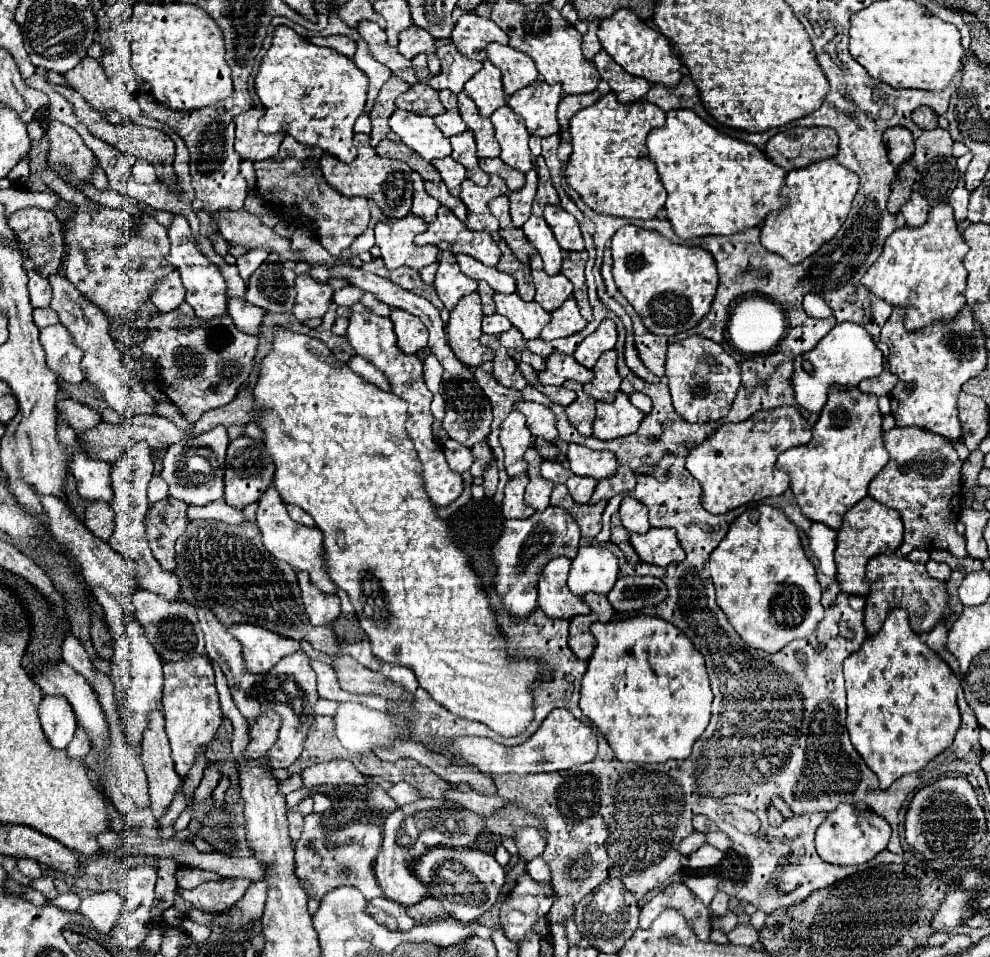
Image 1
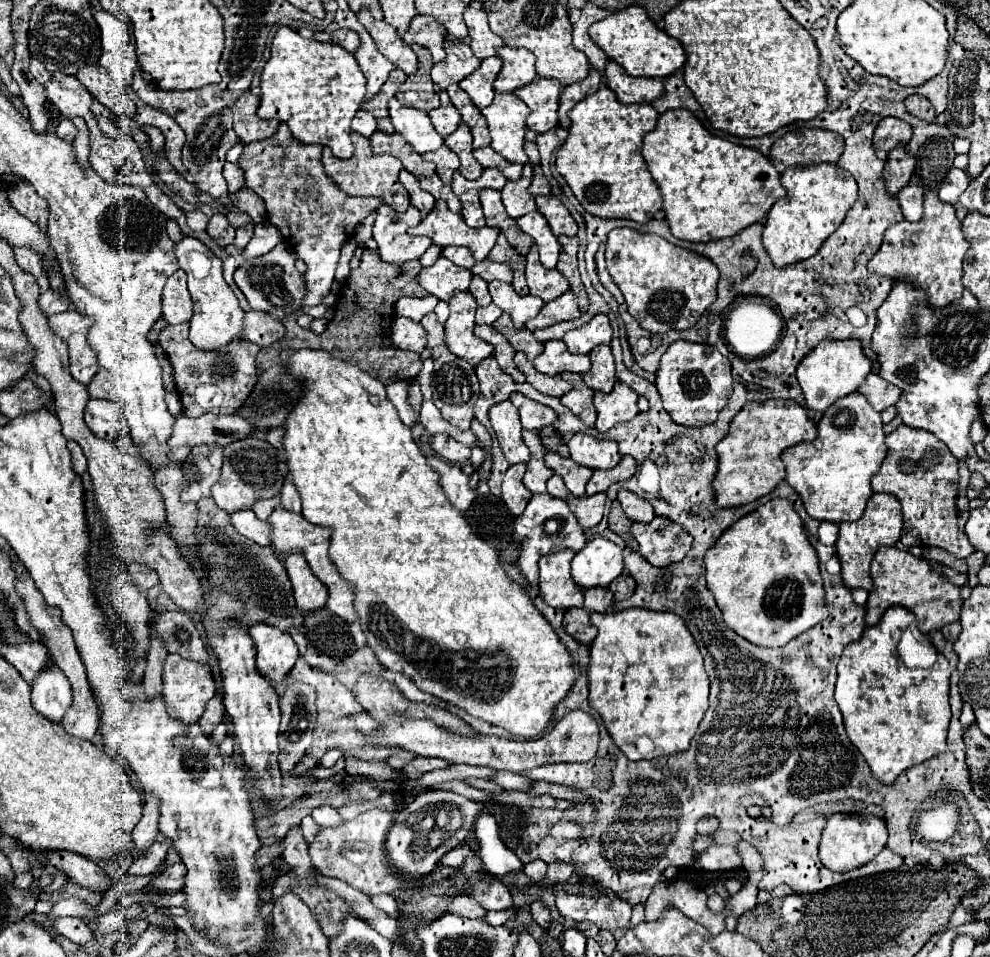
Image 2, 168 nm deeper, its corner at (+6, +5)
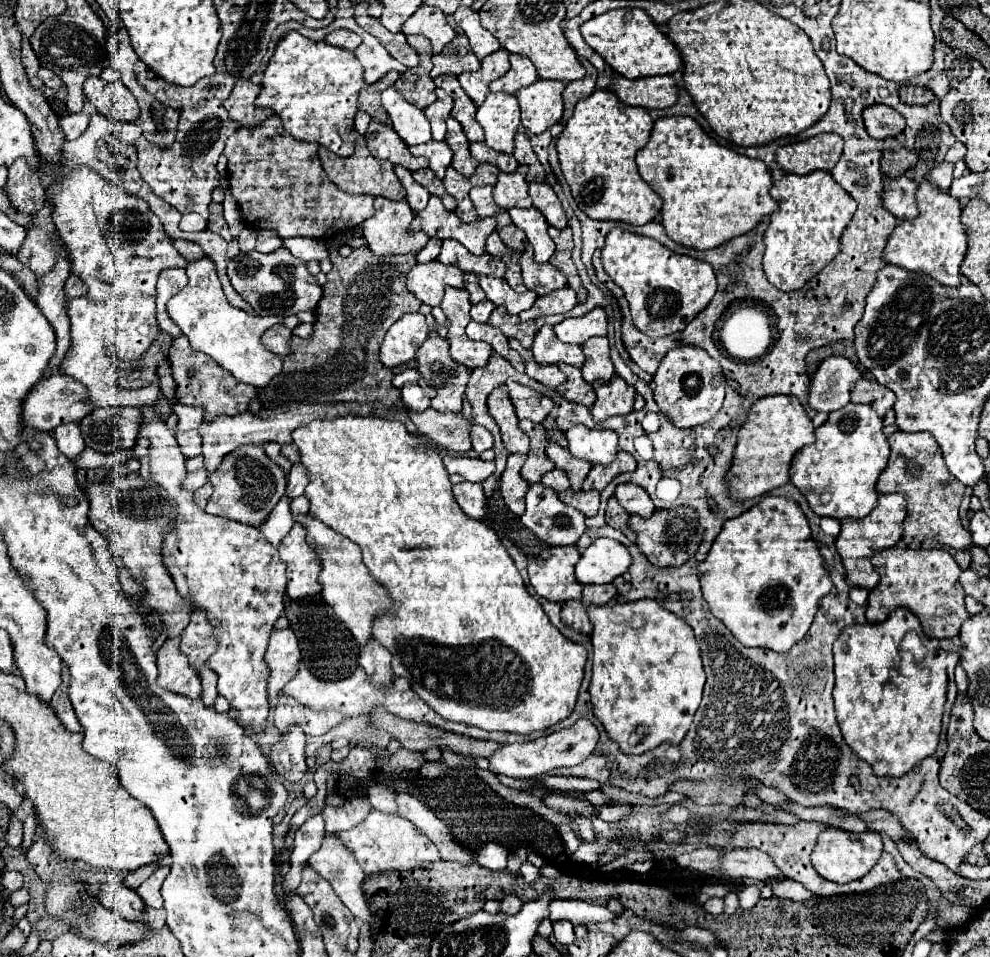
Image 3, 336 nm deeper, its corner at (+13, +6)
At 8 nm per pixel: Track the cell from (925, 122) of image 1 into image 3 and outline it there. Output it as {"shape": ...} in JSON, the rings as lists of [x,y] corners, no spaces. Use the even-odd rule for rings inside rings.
{"shape":[[[903,85],[899,89],[899,95],[905,105],[929,105],[931,101],[935,101],[935,95],[927,87],[913,87],[913,85],[905,87]]]}

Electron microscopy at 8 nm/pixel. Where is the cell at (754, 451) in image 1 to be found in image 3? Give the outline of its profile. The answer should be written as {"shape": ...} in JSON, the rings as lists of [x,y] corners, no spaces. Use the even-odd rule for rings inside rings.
{"shape":[[[771,395],[755,401],[755,405],[747,413],[747,421],[737,433],[733,463],[725,477],[729,497],[735,501],[745,501],[785,485],[789,481],[791,457],[799,447],[813,443],[813,431],[815,427],[797,397]]]}

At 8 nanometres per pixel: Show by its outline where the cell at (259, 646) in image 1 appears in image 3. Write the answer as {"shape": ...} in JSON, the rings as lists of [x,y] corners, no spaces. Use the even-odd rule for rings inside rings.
{"shape":[[[273,629],[265,653],[265,663],[269,667],[267,693],[271,701],[277,699],[281,689],[295,677],[299,661],[301,661],[301,651],[295,633],[291,629]]]}

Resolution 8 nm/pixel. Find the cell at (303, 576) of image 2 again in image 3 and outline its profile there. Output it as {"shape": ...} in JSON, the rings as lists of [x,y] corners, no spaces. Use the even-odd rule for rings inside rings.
{"shape":[[[293,525],[279,545],[279,559],[287,565],[287,595],[291,599],[303,599],[321,591],[317,581],[319,557],[305,543],[305,529]]]}

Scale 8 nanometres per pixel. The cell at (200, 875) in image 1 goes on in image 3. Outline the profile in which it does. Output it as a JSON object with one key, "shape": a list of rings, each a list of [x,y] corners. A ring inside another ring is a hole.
{"shape":[[[161,865],[147,881],[143,881],[135,891],[137,895],[145,901],[145,905],[149,907],[155,907],[155,909],[161,909],[163,907],[163,897],[161,897],[161,885],[165,881],[169,873],[169,867],[167,865]]]}

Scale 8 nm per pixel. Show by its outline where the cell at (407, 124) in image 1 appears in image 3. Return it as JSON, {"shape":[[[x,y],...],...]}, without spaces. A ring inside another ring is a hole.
{"shape":[[[389,87],[381,93],[381,101],[383,101],[387,115],[393,121],[393,129],[407,145],[427,143],[431,139],[431,127],[429,127],[427,117],[423,115],[423,111],[407,101],[403,101],[403,97],[393,87]]]}

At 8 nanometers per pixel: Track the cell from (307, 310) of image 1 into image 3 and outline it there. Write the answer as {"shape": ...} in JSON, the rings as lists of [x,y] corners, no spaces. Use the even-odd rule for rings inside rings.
{"shape":[[[277,115],[269,117],[255,129],[237,129],[225,145],[225,157],[229,159],[229,183],[231,193],[237,199],[249,227],[253,229],[275,229],[281,239],[289,237],[311,237],[323,239],[331,237],[335,231],[345,231],[361,225],[373,213],[373,197],[371,195],[349,195],[341,191],[335,183],[329,181],[321,161],[317,157],[319,145],[297,141],[285,133],[281,119]]]}

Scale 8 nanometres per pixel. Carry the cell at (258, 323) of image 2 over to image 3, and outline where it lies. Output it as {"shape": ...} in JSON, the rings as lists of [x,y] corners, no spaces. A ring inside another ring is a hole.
{"shape":[[[273,325],[271,329],[263,331],[261,341],[263,341],[265,349],[269,349],[269,351],[281,355],[281,357],[285,357],[285,355],[291,353],[289,343],[287,343],[289,337],[291,337],[291,329],[287,329],[285,325]]]}

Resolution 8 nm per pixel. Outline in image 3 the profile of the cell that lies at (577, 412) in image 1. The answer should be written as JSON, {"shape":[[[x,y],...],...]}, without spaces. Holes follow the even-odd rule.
{"shape":[[[559,365],[559,369],[567,375],[567,381],[557,387],[557,393],[563,395],[567,401],[591,407],[595,403],[595,391],[593,387],[581,377],[581,369],[571,365]]]}

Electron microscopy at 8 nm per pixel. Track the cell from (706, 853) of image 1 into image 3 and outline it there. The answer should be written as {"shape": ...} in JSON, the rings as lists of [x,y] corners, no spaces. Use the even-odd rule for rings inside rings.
{"shape":[[[723,849],[721,851],[721,871],[729,879],[757,879],[765,881],[767,877],[783,879],[781,871],[773,865],[771,857],[759,849]]]}

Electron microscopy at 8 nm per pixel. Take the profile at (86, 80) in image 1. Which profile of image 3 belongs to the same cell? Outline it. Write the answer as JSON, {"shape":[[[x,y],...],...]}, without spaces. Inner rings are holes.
{"shape":[[[89,77],[83,83],[83,91],[89,103],[99,113],[103,113],[105,117],[109,117],[119,125],[135,121],[139,117],[137,99],[121,81],[107,83],[103,77]]]}

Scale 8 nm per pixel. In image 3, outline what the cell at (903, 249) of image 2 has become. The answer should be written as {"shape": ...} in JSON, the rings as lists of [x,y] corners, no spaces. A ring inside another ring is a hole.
{"shape":[[[921,181],[917,189],[917,205],[919,217],[897,223],[895,231],[887,239],[883,261],[903,267],[907,271],[925,273],[939,281],[943,287],[957,287],[959,285],[959,267],[963,263],[967,251],[967,233],[961,225],[961,207],[959,201],[947,193],[941,193],[935,185]]]}

